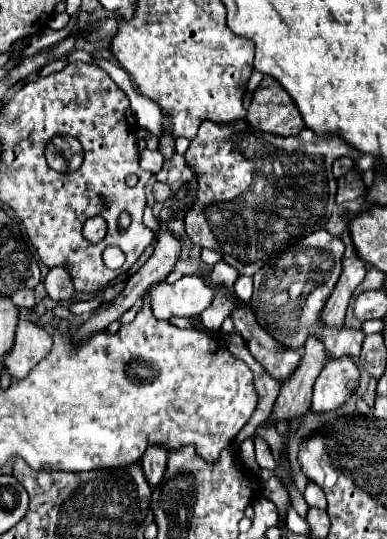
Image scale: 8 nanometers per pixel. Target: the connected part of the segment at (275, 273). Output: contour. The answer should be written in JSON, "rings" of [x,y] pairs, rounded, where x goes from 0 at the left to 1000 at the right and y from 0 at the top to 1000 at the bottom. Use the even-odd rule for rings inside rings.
{"rings":[[[817,429],[780,443],[770,455],[744,458],[729,473],[703,481],[687,495],[677,495],[656,510],[656,547],[646,555],[646,570],[667,592],[667,599],[729,640],[786,640],[801,618],[822,622],[853,662],[884,659],[930,659],[941,618],[925,610],[848,610],[822,603],[822,584],[853,551],[863,525],[884,503],[884,473],[889,451],[879,440],[853,436],[848,429]]]}

